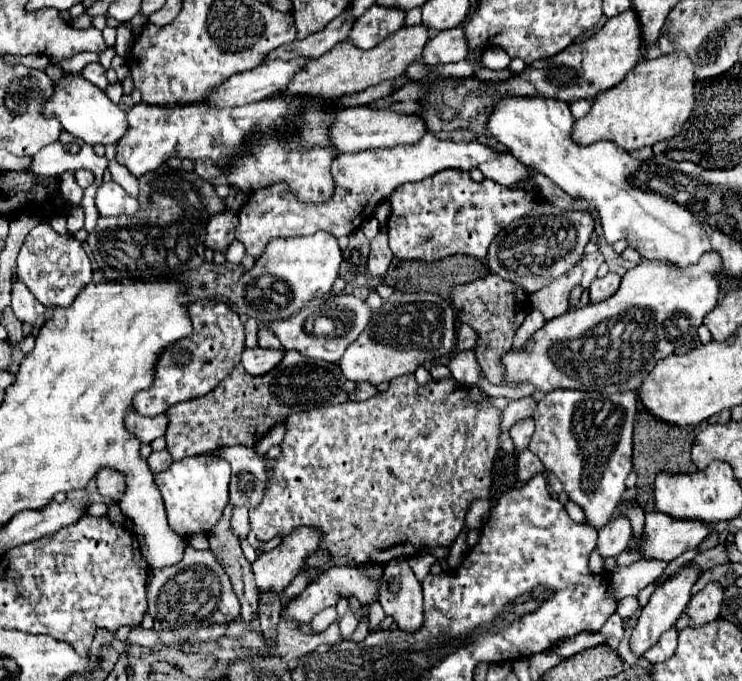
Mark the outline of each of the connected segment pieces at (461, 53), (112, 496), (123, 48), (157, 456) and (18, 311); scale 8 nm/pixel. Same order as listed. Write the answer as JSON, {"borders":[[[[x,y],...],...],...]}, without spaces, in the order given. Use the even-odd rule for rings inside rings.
{"borders":[[[[455,27],[455,29],[433,33],[431,41],[423,49],[421,59],[427,65],[455,63],[455,61],[463,61],[467,53],[469,53],[469,45],[465,41],[463,27]]],[[[101,469],[97,475],[97,489],[99,493],[109,499],[109,501],[119,501],[121,495],[125,493],[127,489],[127,483],[125,483],[125,475],[115,471],[115,469]]],[[[121,23],[117,27],[117,47],[115,47],[115,51],[117,51],[117,55],[125,57],[129,53],[129,47],[131,47],[131,27]]],[[[163,449],[163,451],[157,451],[157,453],[151,453],[149,455],[149,469],[151,469],[151,473],[155,475],[155,473],[163,473],[163,469],[167,469],[167,467],[171,467],[171,455]]],[[[15,281],[15,285],[13,285],[13,301],[11,301],[11,307],[13,307],[15,317],[23,325],[29,325],[33,333],[39,327],[43,327],[43,323],[45,323],[45,307],[39,305],[39,301],[19,281]]]]}

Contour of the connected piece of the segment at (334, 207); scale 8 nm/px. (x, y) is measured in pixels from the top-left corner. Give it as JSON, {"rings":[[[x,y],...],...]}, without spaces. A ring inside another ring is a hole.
{"rings":[[[427,133],[415,145],[399,145],[391,149],[369,149],[369,151],[339,155],[331,165],[331,175],[335,179],[335,195],[327,203],[303,205],[295,201],[289,189],[281,183],[253,191],[247,203],[237,213],[239,225],[235,229],[235,239],[241,241],[245,245],[245,251],[257,259],[263,255],[263,249],[267,249],[267,243],[271,243],[277,237],[313,235],[321,229],[329,231],[335,237],[351,235],[367,221],[367,217],[373,215],[377,203],[381,199],[387,199],[393,193],[393,189],[397,189],[403,183],[423,181],[433,173],[451,167],[463,171],[477,167],[485,177],[491,177],[493,181],[505,187],[513,187],[521,179],[527,179],[525,165],[519,159],[515,159],[511,153],[499,153],[495,149],[489,149],[481,141],[453,143],[453,141],[441,141],[433,133]]]}

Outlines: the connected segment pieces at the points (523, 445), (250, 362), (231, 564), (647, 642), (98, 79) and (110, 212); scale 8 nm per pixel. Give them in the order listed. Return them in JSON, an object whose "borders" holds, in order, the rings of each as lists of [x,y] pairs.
{"borders":[[[[527,417],[527,419],[523,419],[523,421],[519,421],[513,429],[511,429],[511,439],[513,439],[513,443],[515,443],[515,449],[517,451],[525,451],[527,449],[527,445],[529,445],[529,441],[531,441],[531,435],[533,435],[533,431],[535,431],[535,423],[533,423],[533,419],[531,417]]],[[[255,347],[255,349],[245,349],[243,351],[241,365],[251,375],[263,375],[269,369],[273,369],[281,361],[281,357],[283,357],[283,351]]],[[[227,505],[221,521],[215,525],[215,531],[209,533],[211,551],[215,553],[215,559],[219,565],[223,565],[225,573],[231,577],[231,585],[235,589],[235,595],[241,603],[241,615],[249,623],[251,615],[257,613],[257,589],[255,589],[255,575],[251,573],[251,563],[245,559],[239,541],[229,529],[229,517],[233,507]]],[[[683,569],[679,575],[675,575],[673,579],[669,579],[665,585],[661,585],[649,599],[649,603],[641,609],[639,613],[639,619],[637,619],[637,625],[633,627],[633,633],[631,633],[631,651],[641,657],[649,647],[653,647],[657,643],[657,639],[671,627],[675,627],[675,621],[679,619],[679,615],[683,613],[683,607],[687,607],[689,599],[691,599],[691,587],[693,583],[697,581],[697,577],[701,575],[699,569]]],[[[89,63],[89,65],[85,65],[83,71],[81,71],[81,75],[83,75],[87,81],[91,81],[93,85],[97,85],[99,89],[105,89],[105,87],[109,85],[107,79],[105,79],[105,69],[103,69],[99,63]]],[[[115,181],[99,185],[95,203],[97,203],[99,215],[103,217],[119,217],[119,215],[131,217],[131,213],[139,211],[139,199],[127,195],[125,189]]]]}

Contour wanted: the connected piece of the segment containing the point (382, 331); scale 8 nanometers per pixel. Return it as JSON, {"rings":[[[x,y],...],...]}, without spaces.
{"rings":[[[395,291],[387,303],[373,311],[365,331],[339,359],[339,367],[347,379],[369,381],[373,385],[415,373],[419,365],[431,363],[455,347],[455,321],[453,305],[441,295]]]}

